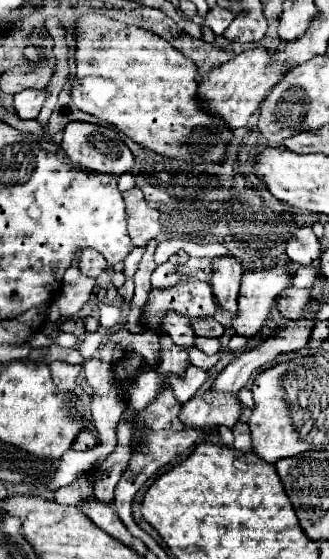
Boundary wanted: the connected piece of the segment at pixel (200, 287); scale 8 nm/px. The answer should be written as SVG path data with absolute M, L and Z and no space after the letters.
M190 279L168 289L150 289L148 301L142 309L142 323L156 331L166 311L176 311L188 319L212 317L216 313L216 299L208 283Z

